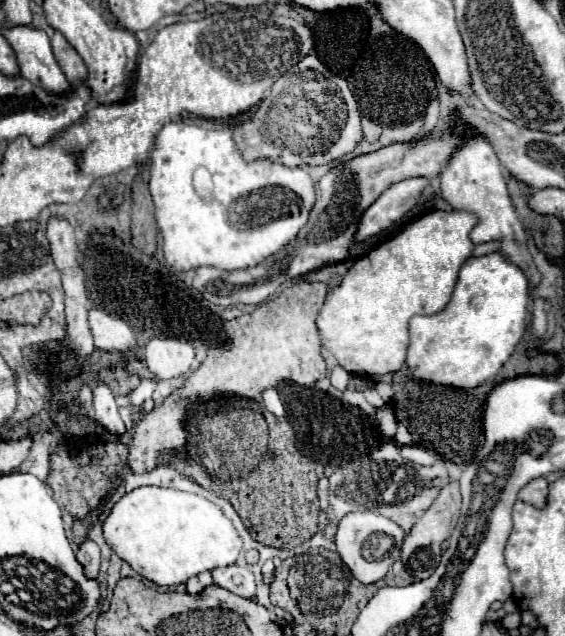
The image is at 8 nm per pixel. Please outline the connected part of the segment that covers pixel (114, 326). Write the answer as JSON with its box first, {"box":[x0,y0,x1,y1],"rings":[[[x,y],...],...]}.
{"box":[89,308,155,378],"rings":[[[93,308],[89,310],[89,326],[95,346],[99,350],[123,354],[121,362],[129,374],[135,374],[139,378],[155,378],[153,372],[149,372],[147,364],[139,358],[139,348],[133,330],[121,318],[113,318],[107,312]]]}

